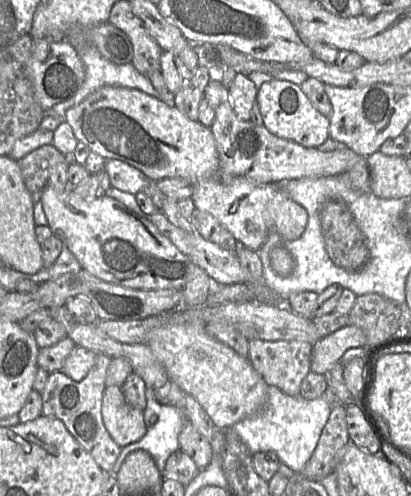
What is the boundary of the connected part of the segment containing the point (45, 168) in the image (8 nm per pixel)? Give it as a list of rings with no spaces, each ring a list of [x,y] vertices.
[[[52,144],[42,146],[17,161],[23,181],[31,194],[42,191],[48,185],[52,168],[68,159]]]

